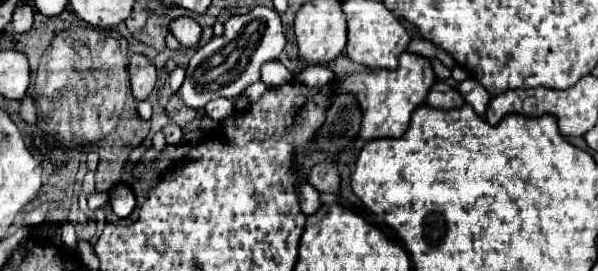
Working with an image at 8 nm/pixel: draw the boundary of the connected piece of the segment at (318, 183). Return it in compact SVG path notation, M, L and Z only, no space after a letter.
M321 163L311 169L309 183L319 191L319 193L339 193L341 177L337 171L335 163Z

